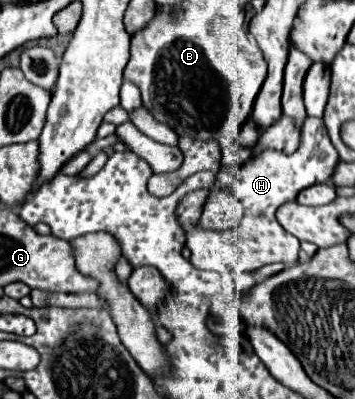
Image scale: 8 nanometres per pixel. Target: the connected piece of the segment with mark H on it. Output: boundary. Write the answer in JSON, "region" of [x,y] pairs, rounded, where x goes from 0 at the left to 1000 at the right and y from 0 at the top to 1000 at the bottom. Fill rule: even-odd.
{"region":[[[865,293],[859,323],[848,333],[842,373],[825,388],[792,388],[780,378],[741,378],[724,393],[707,393],[690,414],[662,424],[623,424],[611,434],[611,469],[662,489],[685,514],[685,549],[668,569],[634,579],[594,579],[555,569],[566,549],[566,529],[589,479],[544,479],[521,489],[499,514],[499,549],[521,574],[521,614],[538,624],[538,659],[555,674],[594,674],[634,684],[713,684],[718,674],[758,659],[803,659],[831,664],[842,654],[842,604],[814,589],[775,549],[775,529],[803,504],[825,504],[837,484],[887,459],[915,459],[932,449],[944,414],[955,404],[955,383],[938,373],[938,358],[921,338],[921,318],[910,298]]]}

